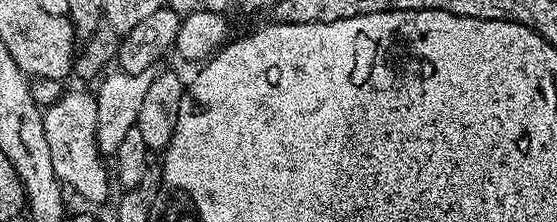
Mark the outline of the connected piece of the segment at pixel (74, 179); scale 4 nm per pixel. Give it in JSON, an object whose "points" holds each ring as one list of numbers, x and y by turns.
{"points":[[92,91,89,92,69,92,66,94,62,100,57,100,54,102,53,105,50,106,48,109,47,107,44,109,43,112,43,130,46,131,47,136,47,143,50,146,51,150,51,161,52,165,54,166,55,174,57,175,58,179,60,180,61,184,64,185,66,189,74,188,75,191,78,192,79,195,82,196,85,200,90,200,93,204,101,204,104,202,105,199,109,196,109,176,111,180,111,172,104,168,101,163,103,163,103,157,100,150,97,149,97,102]]}

